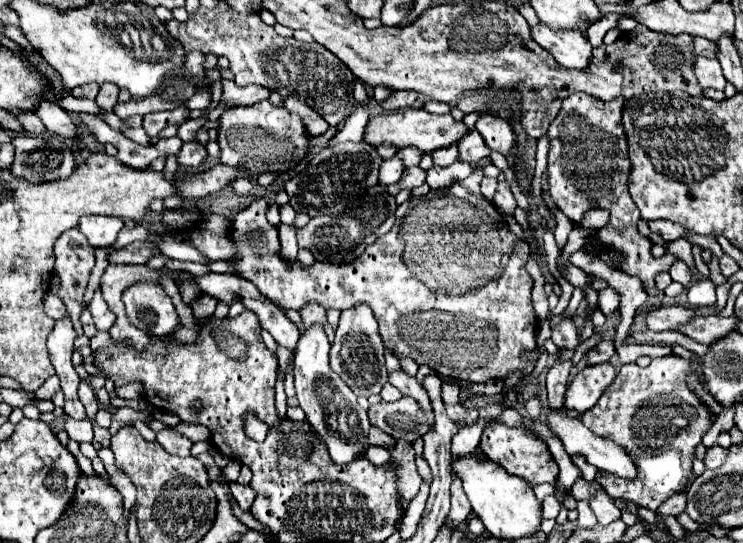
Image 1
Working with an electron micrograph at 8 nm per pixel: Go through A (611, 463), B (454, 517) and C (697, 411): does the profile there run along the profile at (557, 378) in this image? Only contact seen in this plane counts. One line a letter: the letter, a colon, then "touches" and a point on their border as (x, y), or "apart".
A: touches (555, 409)
B: apart
C: apart

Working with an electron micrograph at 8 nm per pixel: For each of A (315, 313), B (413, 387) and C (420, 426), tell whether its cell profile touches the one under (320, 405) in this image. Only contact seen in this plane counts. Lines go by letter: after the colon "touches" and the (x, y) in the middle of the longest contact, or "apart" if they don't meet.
A: touches (323, 328)
B: apart
C: touches (368, 418)

